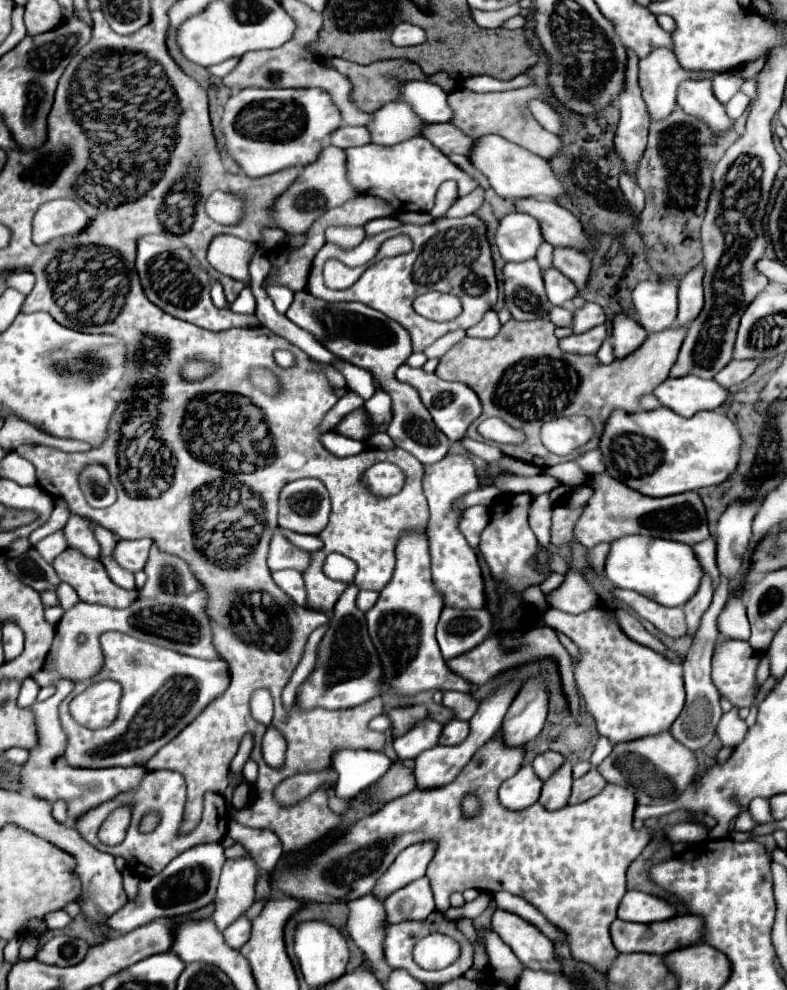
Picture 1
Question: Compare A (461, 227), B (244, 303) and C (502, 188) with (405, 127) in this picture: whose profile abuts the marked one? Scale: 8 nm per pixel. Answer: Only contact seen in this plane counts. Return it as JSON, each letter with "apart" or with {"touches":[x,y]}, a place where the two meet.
{"A":"apart","B":"apart","C":"apart"}

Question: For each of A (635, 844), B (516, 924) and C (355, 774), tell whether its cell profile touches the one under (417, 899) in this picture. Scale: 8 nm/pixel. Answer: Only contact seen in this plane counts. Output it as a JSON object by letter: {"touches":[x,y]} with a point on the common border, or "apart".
{"A":{"touches":[431,890]},"B":"apart","C":"apart"}

